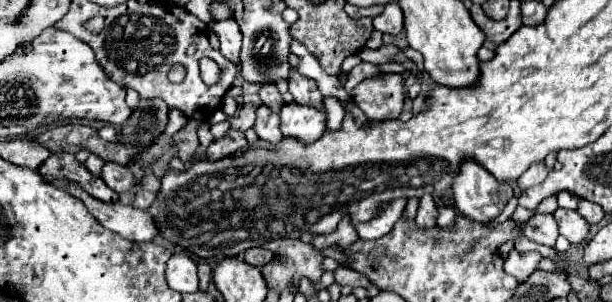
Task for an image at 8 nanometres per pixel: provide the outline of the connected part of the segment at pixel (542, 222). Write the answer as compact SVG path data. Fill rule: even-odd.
M535 214L525 226L525 236L533 242L539 242L545 246L555 246L559 232L557 232L557 222L555 222L553 214Z

